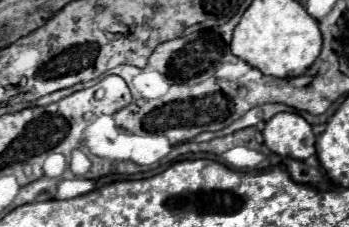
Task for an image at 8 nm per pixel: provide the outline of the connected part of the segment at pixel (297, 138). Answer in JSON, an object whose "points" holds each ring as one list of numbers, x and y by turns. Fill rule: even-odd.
{"points":[[299,112,275,114,263,128,265,146,295,160,307,160,315,154,315,134,311,124]]}

